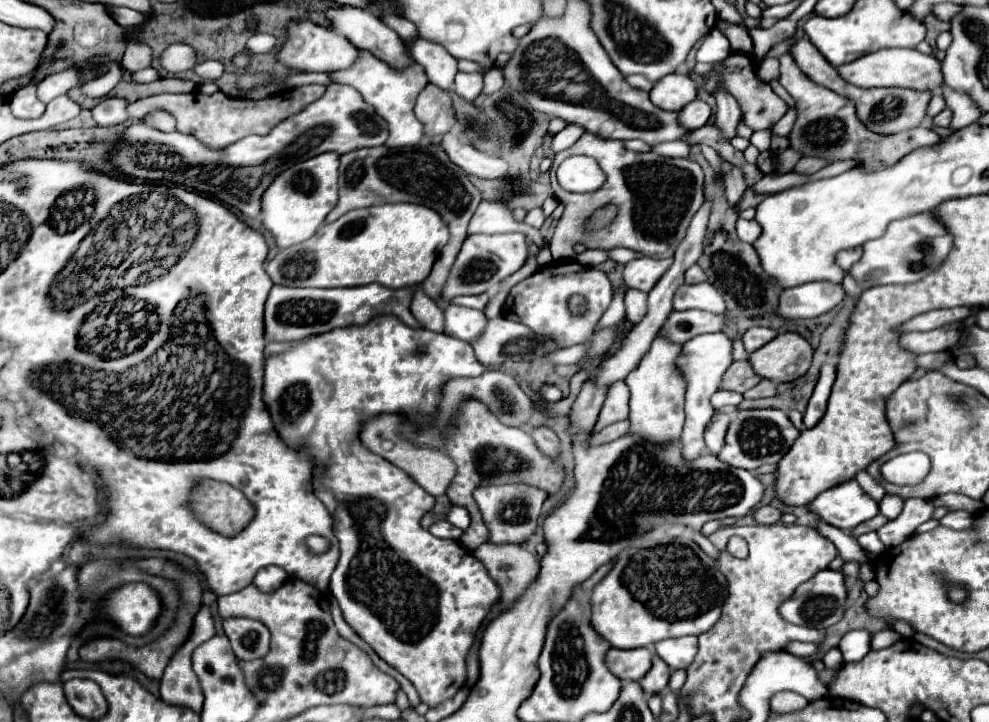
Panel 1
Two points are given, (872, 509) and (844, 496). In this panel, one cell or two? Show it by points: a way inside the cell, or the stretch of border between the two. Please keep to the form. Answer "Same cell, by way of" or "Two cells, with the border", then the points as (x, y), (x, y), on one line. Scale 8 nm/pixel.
Same cell, by way of (857, 504)

